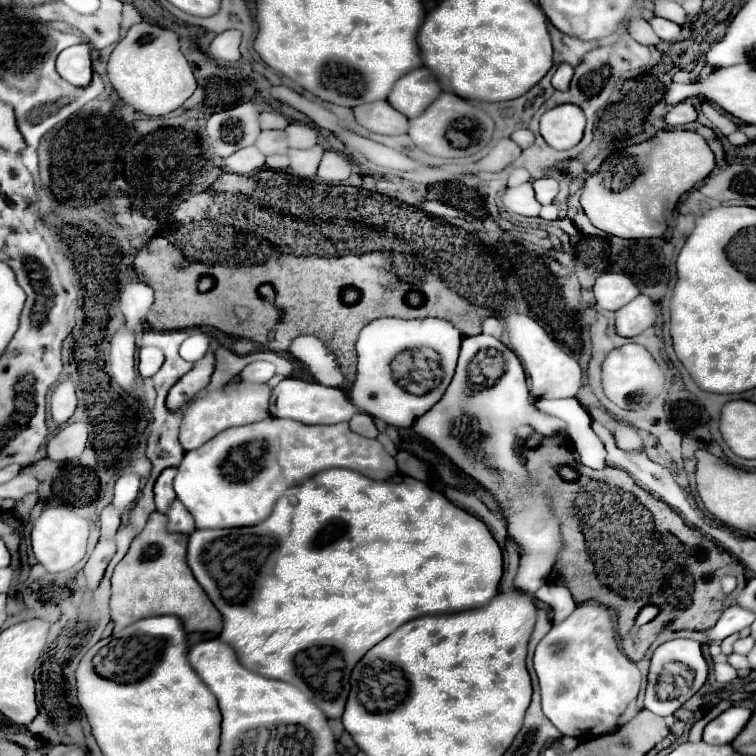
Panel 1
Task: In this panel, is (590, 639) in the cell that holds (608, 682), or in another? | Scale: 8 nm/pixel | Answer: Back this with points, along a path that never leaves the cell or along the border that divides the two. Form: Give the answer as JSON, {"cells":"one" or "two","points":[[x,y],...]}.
{"cells":"one","points":[[608,675],[587,661]]}

